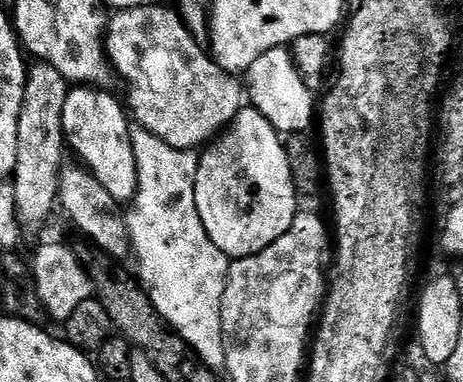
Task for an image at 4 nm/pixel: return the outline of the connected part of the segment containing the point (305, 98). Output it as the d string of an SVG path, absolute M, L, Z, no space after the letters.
M287 47L269 49L269 53L261 53L261 57L253 61L251 68L245 72L245 91L250 106L258 109L280 133L306 132L311 118L314 115L316 118L316 96L307 88L305 81L301 81Z

